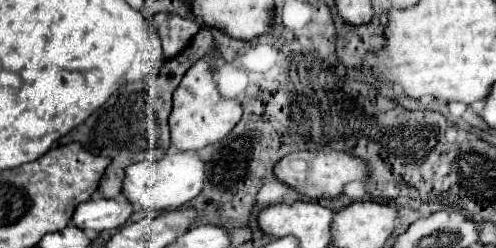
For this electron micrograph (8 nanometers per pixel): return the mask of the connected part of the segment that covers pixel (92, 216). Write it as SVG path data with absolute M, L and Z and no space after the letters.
M93 197L87 203L81 203L75 213L71 225L79 229L91 229L91 231L105 231L105 229L117 229L121 227L133 213L133 205L123 199L103 199Z

